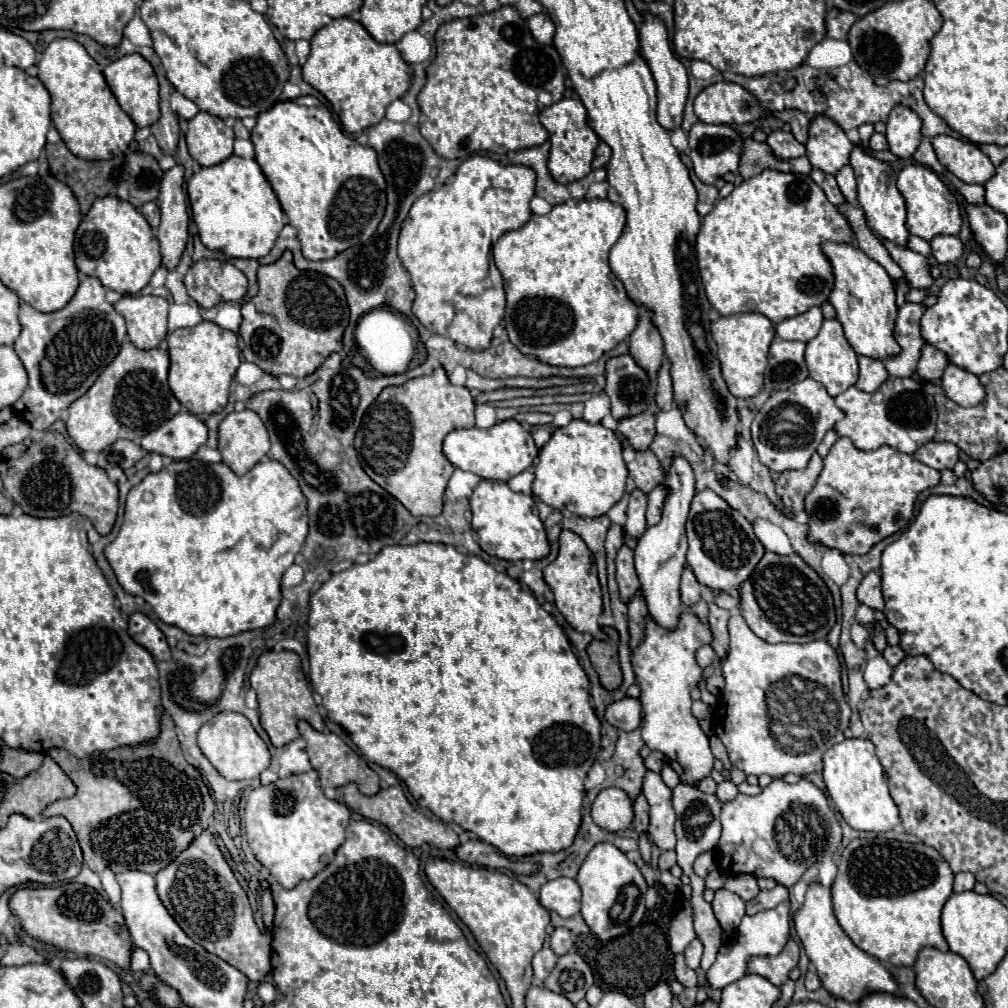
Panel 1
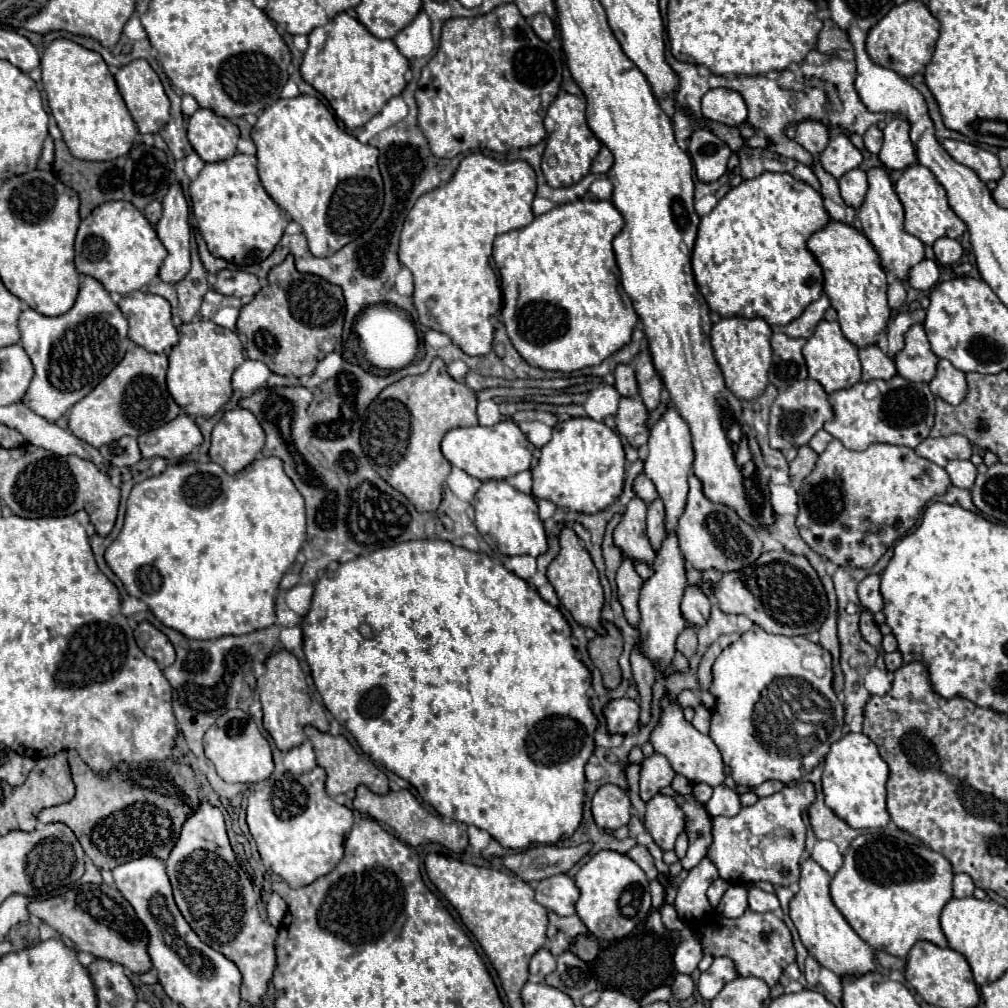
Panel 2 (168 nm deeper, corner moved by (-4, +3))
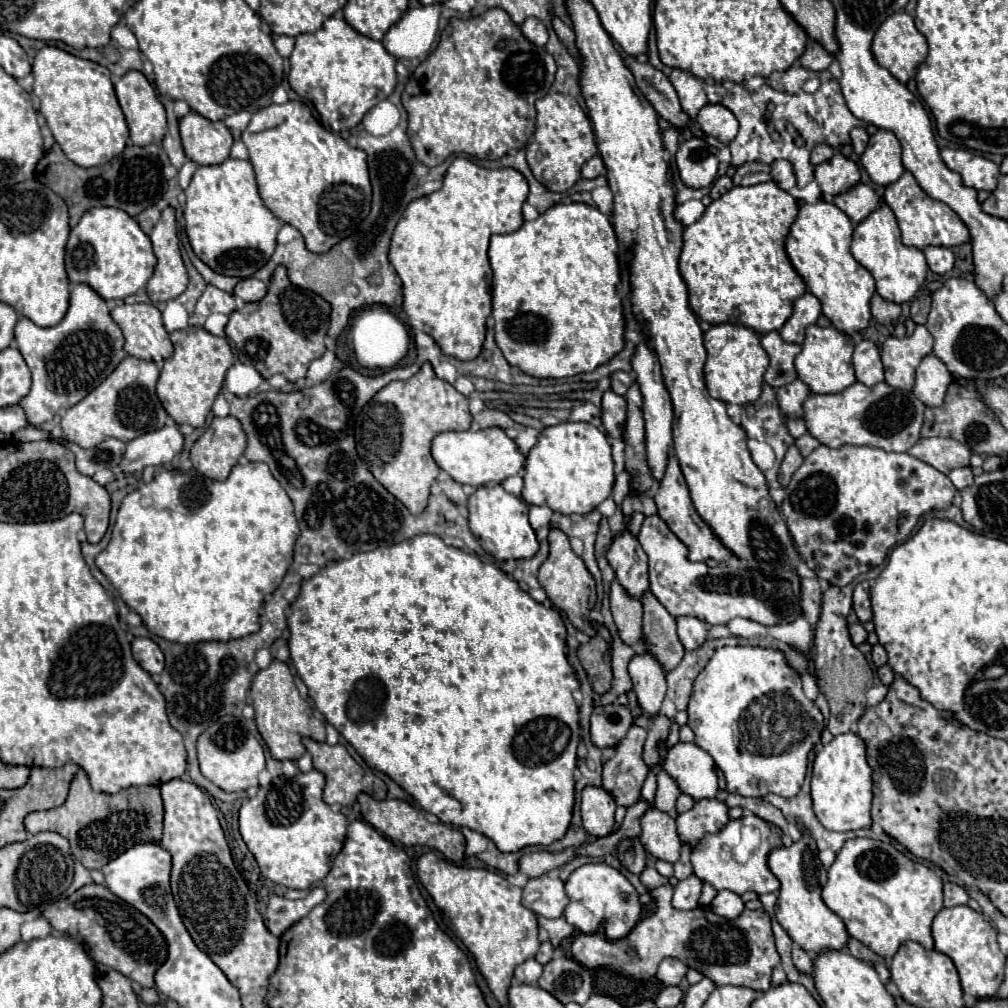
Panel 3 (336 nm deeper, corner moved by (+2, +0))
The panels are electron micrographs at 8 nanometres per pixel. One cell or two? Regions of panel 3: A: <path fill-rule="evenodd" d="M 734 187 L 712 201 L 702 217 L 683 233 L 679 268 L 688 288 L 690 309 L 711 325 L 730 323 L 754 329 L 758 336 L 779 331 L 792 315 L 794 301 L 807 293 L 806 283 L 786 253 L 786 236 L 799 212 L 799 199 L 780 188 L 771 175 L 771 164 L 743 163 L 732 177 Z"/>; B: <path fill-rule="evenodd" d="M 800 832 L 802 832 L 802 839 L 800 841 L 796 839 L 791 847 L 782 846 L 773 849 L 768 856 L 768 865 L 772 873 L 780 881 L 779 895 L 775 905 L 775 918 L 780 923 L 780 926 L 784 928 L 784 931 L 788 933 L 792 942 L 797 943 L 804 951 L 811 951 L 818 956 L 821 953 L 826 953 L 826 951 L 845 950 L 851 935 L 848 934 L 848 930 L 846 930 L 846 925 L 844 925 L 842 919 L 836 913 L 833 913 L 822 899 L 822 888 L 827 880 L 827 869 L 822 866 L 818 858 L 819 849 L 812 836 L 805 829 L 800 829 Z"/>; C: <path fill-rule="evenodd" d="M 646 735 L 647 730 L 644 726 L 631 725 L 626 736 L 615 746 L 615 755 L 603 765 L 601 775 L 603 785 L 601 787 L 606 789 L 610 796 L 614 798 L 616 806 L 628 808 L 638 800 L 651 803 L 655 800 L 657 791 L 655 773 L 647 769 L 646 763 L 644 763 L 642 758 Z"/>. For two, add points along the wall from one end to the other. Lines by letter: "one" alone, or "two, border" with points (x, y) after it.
A: two, border (771, 180), (752, 184), (734, 186)
B: one
C: two, border (650, 772), (641, 784), (639, 799)

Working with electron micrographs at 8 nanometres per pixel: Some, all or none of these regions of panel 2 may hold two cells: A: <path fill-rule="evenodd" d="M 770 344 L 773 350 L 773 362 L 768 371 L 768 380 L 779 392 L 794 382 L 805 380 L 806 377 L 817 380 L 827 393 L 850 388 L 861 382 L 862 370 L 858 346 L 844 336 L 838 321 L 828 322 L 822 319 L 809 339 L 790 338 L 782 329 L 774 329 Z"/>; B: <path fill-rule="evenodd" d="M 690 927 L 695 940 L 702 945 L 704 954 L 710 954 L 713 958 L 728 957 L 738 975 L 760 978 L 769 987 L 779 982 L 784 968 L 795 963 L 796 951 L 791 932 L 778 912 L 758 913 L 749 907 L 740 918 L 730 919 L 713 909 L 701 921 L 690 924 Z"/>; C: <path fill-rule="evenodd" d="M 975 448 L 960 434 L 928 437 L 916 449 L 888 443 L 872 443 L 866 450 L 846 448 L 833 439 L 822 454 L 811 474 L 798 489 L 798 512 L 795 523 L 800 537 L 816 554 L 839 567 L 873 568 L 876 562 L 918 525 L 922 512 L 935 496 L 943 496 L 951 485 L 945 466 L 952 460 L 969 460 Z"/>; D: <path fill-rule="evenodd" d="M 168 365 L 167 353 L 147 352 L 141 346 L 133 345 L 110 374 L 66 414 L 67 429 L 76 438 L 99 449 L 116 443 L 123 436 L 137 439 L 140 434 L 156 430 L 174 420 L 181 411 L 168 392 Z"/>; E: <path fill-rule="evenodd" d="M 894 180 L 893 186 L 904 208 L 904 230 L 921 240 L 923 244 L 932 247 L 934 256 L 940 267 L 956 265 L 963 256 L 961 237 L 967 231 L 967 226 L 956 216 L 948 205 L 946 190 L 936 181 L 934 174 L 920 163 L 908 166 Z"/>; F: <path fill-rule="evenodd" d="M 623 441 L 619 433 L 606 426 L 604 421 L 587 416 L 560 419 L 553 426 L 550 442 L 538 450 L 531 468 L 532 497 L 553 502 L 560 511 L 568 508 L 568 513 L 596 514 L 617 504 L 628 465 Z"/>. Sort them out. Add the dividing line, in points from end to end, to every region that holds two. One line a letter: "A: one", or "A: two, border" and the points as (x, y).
A: two, border (807, 339), (801, 352), (809, 376)
B: one
C: two, border (915, 449), (914, 451), (921, 457), (925, 457), (944, 468)
D: one
E: two, border (960, 240), (943, 236), (930, 245)
F: one

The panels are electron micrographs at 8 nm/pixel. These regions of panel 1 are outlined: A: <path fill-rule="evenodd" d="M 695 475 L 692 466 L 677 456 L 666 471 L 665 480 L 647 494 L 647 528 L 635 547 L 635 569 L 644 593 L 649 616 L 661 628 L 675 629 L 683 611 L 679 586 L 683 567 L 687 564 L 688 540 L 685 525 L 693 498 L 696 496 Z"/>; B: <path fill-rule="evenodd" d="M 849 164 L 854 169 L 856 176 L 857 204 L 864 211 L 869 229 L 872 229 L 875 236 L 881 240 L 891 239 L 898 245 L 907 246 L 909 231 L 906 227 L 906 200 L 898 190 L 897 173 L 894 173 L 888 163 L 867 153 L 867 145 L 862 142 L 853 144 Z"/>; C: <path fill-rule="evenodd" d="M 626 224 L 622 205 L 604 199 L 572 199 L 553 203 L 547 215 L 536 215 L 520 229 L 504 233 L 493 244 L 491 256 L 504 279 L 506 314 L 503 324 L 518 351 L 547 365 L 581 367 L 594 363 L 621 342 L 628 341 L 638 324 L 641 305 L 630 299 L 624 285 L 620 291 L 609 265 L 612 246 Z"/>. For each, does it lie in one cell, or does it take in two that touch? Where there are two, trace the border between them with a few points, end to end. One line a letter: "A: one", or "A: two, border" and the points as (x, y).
A: two, border (662, 484), (668, 489), (660, 519), (656, 524), (647, 526)
B: one
C: one

